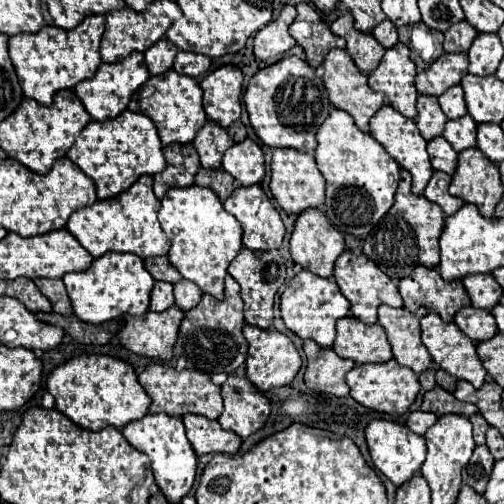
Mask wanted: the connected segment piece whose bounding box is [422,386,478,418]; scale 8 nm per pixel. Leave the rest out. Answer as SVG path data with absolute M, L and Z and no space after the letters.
M436 386L432 390L428 390L424 394L424 402L422 402L422 410L424 412L432 412L436 416L444 416L444 414L460 414L470 418L472 414L478 412L478 406L468 404L468 402L460 402L456 400L450 392L446 392L444 388Z

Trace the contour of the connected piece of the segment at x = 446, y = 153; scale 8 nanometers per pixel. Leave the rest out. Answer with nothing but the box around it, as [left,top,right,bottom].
[428,138,458,174]

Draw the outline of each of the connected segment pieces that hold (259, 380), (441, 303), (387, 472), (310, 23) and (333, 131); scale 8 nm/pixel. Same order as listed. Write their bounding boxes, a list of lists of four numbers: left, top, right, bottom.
[[242,326,300,392],[400,266,470,322],[366,420,426,486],[290,4,346,68],[316,110,400,236]]

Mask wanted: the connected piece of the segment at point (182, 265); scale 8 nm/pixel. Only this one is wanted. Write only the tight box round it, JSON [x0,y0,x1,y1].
[158,186,242,300]

